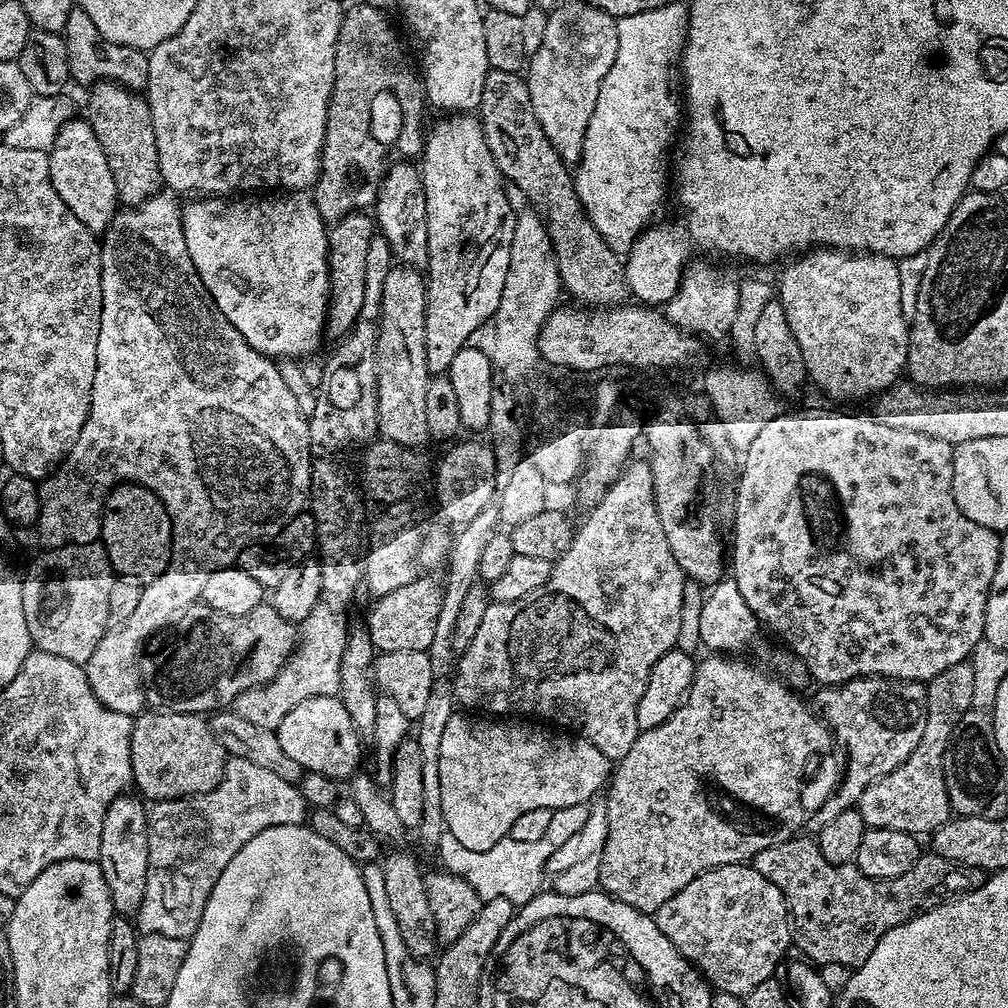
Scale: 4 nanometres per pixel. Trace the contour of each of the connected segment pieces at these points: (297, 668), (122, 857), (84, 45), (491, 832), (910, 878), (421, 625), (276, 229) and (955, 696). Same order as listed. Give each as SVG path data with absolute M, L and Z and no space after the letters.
M317 606L305 620L300 621L296 646L288 655L288 661L278 670L278 674L267 684L240 692L234 702L234 711L246 718L246 722L254 722L254 726L266 726L275 730L282 718L286 718L286 714L294 710L294 706L310 698L339 696L339 670L349 627L349 621L344 621L342 613Z
M122 794L110 802L102 822L102 846L98 863L106 878L106 886L110 886L113 913L135 917L146 894L148 869L148 812L145 801L139 795Z
M75 6L70 10L70 18L66 18L63 33L66 46L66 58L70 62L69 77L83 86L91 86L100 80L109 80L120 84L123 88L144 90L148 87L148 52L142 48L131 48L110 42L98 34L98 26L94 26L90 14Z
M454 714L446 722L446 728L443 731L440 761L438 762L438 778L441 779L442 810L444 811L444 823L447 831L452 839L466 846L468 850L481 852L482 850L490 850L490 846L494 846L508 836L510 826L514 826L518 814L526 814L530 810L542 810L543 808L555 810L575 804L588 804L593 799L591 796L600 787L601 791L609 783L610 761L602 754L602 750L598 750L598 746L591 744L586 737L579 734L569 734L567 731L557 730L555 727L545 726L543 723L533 722L528 718L485 718L480 714Z
M793 838L781 844L766 846L766 850L752 857L750 864L758 870L758 874L762 874L762 878L774 882L778 890L782 890L784 901L788 903L788 910L794 921L795 947L800 947L809 956L807 959L816 966L842 962L842 966L847 968L853 970L859 968L866 962L866 958L870 958L870 954L874 954L874 946L878 946L880 939L890 930L902 926L906 921L913 920L915 916L921 916L942 903L955 900L957 896L963 896L965 892L981 888L989 877L989 873L982 868L953 866L950 861L941 856L921 854L914 862L914 866L906 870L906 874L889 880L875 880L862 874L862 870L858 870L855 863L826 862L826 858L822 858L820 853L820 845L815 839L800 839Z
M421 578L409 582L407 586L398 586L390 594L375 597L371 601L366 627L377 653L397 652L398 650L418 650L427 652L434 642L434 628L437 625L440 610L442 588L439 583Z
M264 194L259 198L221 198L206 196L189 199L189 204L183 205L180 214L180 225L186 234L186 250L196 267L196 273L202 278L206 290L214 298L218 310L230 318L230 326L254 346L263 356L269 358L308 358L320 344L320 335L326 332L326 317L328 314L328 228L326 222L316 209L313 197L308 194Z
M971 663L955 664L942 670L942 674L927 681L926 687L928 713L926 730L922 730L922 742L914 746L914 754L910 754L902 766L862 790L858 807L865 829L893 828L913 834L931 834L953 819L952 803L944 777L944 758L948 754L948 744L952 741L957 722L962 714L973 707L974 670Z

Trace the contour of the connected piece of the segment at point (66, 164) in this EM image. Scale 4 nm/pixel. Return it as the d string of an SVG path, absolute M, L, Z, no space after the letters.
M73 118L60 127L48 152L48 173L54 190L58 190L58 198L70 206L70 214L93 234L104 233L118 211L116 187L106 154L102 154L102 146L98 138L94 138L94 130L87 119Z

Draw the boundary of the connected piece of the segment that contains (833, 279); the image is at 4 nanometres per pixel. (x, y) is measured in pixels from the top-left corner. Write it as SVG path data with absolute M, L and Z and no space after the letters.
M817 248L797 255L792 262L780 276L778 296L786 310L786 322L790 322L794 338L798 338L798 350L802 350L808 380L816 383L832 400L864 400L867 396L876 398L881 392L888 391L905 375L908 367L902 286L896 284L897 261L854 258L847 250Z

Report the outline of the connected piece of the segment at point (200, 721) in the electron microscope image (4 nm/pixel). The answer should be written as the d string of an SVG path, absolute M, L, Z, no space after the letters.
M145 710L132 721L130 758L135 791L145 801L155 802L214 790L224 773L226 753L218 738L214 738L209 721L203 715Z

